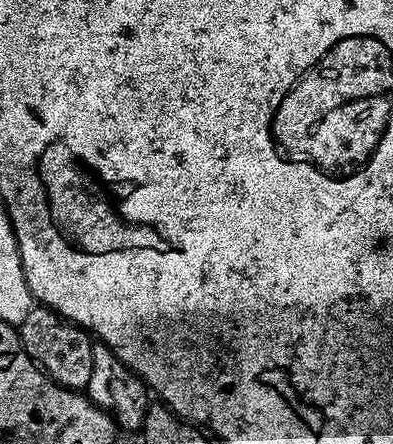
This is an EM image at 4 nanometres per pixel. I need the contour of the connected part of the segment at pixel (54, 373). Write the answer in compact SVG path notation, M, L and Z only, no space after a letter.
M41 304L31 306L17 331L22 349L46 377L67 390L85 391L88 380L92 380L92 352L95 347L87 331Z

